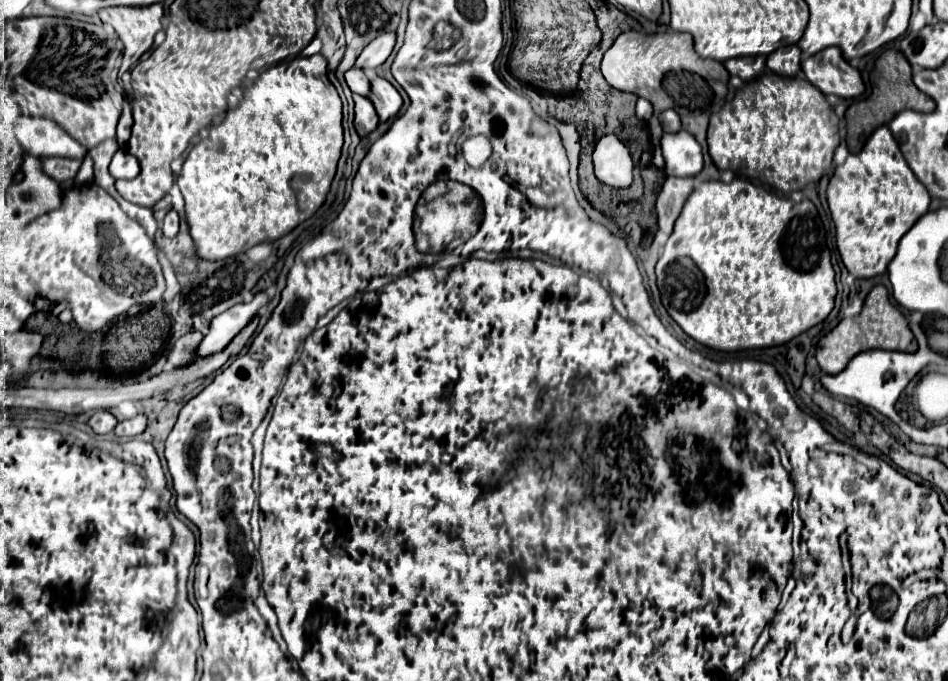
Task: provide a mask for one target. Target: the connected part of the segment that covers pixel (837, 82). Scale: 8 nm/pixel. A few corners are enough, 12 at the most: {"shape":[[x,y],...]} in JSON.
{"shape":[[838,47],[808,57],[802,71],[824,95],[854,99],[866,89]]}

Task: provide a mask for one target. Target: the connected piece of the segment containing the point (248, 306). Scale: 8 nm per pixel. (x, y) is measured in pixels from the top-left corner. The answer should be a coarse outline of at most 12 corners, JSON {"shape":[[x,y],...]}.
{"shape":[[258,291],[250,303],[212,319],[196,355],[222,351],[268,303]]}

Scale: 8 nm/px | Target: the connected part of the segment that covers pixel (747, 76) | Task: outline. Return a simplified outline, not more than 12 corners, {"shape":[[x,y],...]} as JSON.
{"shape":[[754,57],[728,59],[730,75],[750,81],[756,77]]}

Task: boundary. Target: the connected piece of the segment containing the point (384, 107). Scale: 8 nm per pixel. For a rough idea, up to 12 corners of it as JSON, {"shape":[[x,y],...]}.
{"shape":[[382,77],[372,79],[368,99],[380,121],[402,107],[402,97]]}

